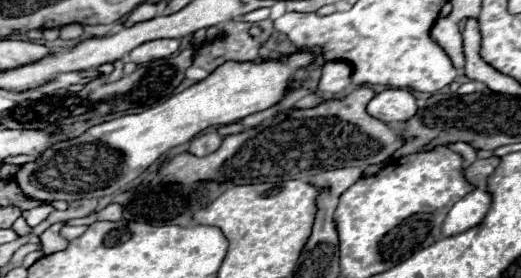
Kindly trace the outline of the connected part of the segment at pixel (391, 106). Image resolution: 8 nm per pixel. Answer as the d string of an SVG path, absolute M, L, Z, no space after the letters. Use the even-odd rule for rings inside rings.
M386 89L368 103L368 113L384 123L406 123L416 111L416 99L408 89Z

